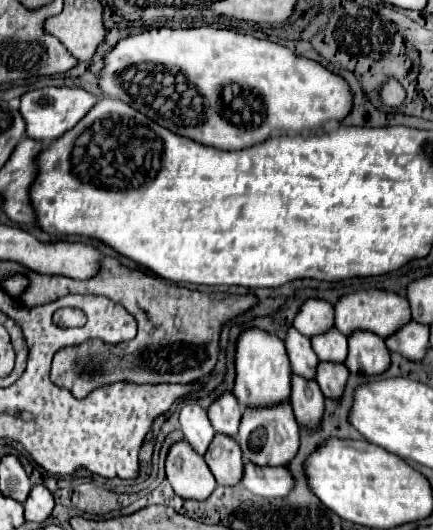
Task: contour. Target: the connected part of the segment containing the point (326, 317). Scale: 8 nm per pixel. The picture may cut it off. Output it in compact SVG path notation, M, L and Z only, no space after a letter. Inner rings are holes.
M307 300L293 322L295 330L299 330L307 338L313 338L319 332L325 334L327 330L331 330L333 324L335 324L335 312L333 306L325 300Z

